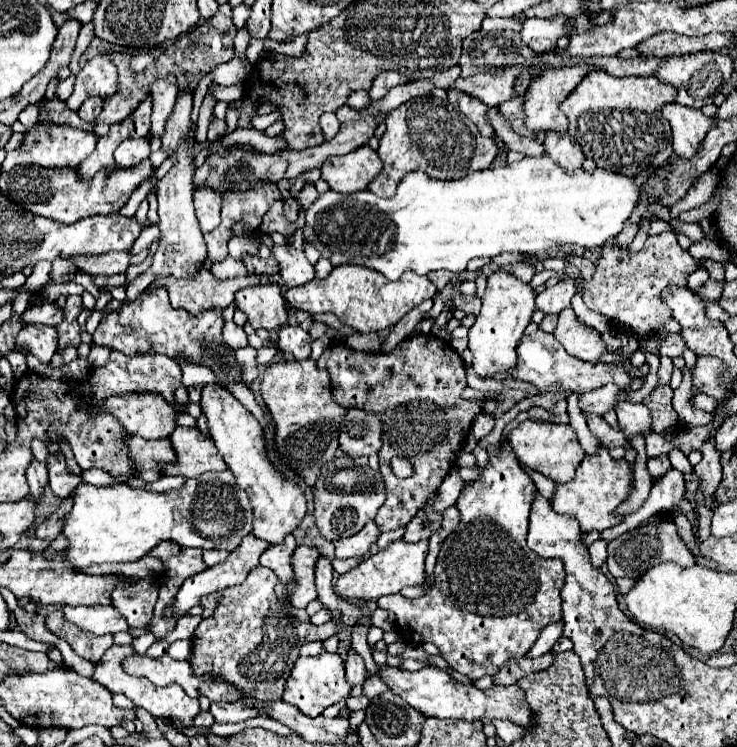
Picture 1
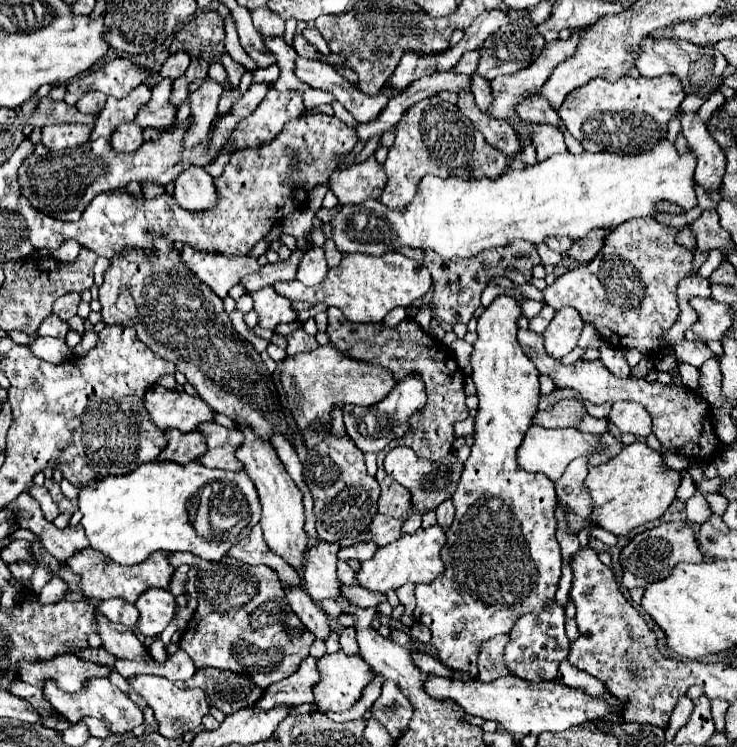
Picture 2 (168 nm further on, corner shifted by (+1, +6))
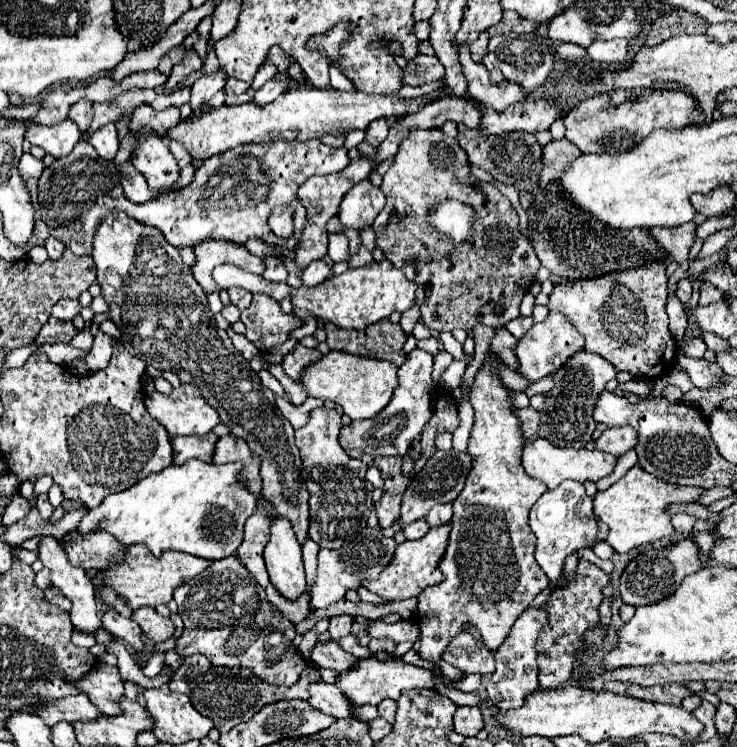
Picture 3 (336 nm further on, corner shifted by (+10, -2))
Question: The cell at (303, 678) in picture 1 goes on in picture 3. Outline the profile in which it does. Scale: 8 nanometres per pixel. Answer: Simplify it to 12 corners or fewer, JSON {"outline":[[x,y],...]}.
{"outline":[[360,659],[338,673],[350,703],[378,705],[402,689],[436,689],[432,671]]}

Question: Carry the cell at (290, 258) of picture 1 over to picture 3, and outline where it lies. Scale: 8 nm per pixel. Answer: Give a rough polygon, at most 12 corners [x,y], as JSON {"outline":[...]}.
{"outline":[[318,259],[302,271],[302,285],[316,287],[332,275]]}

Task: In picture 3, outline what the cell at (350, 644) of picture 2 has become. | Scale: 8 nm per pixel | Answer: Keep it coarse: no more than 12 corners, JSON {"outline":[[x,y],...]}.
{"outline":[[350,615],[332,617],[328,631],[334,641],[350,635]]}

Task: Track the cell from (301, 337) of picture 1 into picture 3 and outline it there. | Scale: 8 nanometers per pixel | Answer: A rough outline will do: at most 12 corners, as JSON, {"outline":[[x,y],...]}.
{"outline":[[298,343],[284,355],[282,367],[298,381],[300,371],[310,361],[322,357],[318,349]]}

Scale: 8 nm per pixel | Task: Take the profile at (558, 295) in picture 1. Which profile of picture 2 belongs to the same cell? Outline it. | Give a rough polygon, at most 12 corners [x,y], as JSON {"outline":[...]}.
{"outline":[[625,221],[543,291],[643,357],[679,315],[691,249]]}

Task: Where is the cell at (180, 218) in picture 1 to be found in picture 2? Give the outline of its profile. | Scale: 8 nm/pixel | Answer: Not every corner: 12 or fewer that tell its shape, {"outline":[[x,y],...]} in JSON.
{"outline":[[205,79],[189,95],[193,127],[185,149],[207,137],[223,93],[221,83]]}

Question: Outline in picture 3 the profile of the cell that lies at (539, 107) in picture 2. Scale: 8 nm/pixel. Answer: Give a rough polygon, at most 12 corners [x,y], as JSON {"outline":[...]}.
{"outline":[[458,45],[470,97],[496,111],[524,99],[518,83],[490,81],[490,71]]}

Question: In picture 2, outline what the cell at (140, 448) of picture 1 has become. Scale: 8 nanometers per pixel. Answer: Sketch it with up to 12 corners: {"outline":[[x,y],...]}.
{"outline":[[167,431],[159,461],[189,463],[205,455],[201,431]]}

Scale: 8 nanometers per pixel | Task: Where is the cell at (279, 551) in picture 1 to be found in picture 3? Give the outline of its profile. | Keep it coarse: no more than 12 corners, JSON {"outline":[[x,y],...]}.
{"outline":[[334,641],[314,643],[310,659],[324,669],[344,671],[358,661]]}

